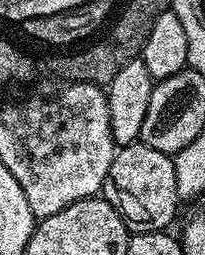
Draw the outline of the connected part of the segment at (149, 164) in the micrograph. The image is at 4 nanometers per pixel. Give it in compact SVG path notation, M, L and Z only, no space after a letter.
M139 141L123 144L114 161L110 161L110 173L106 173L102 197L122 217L129 232L141 235L168 231L176 219L176 210L182 206L175 158Z

